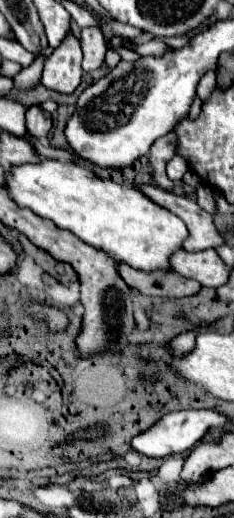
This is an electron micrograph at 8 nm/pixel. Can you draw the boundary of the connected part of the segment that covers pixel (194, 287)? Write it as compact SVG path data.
M119 264L119 274L121 278L135 290L139 290L145 296L157 296L157 298L167 298L159 294L171 294L171 300L185 298L185 296L195 296L201 290L201 284L189 278L183 278L177 272L141 272L135 270L127 264Z

